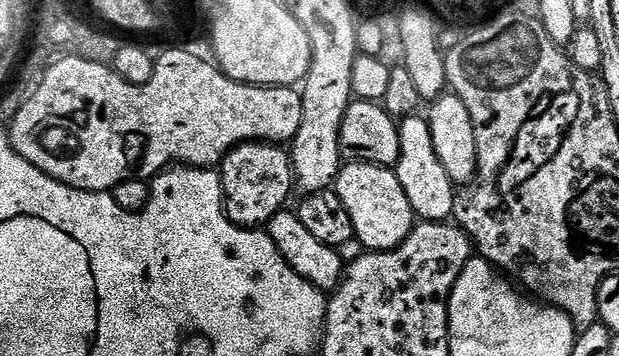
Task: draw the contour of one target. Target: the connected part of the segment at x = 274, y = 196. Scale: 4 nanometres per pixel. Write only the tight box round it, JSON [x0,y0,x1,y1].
[220,143,295,227]

